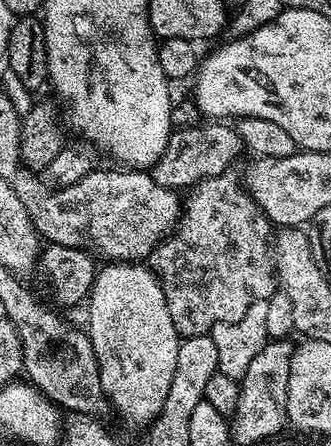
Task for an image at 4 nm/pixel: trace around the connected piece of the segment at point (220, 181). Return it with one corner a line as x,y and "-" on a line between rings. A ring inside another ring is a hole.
226,172
213,176
209,179
201,179
190,187
188,198
184,197
181,202
181,213
174,231
167,235
162,242
158,242
149,259
149,269
155,274
155,278
161,284
165,292
165,304
169,304
169,316
173,316
173,324
177,332
183,338
192,338
202,334
210,334
213,324
241,320
245,312
252,304
266,302
277,292
277,279
275,277
275,260
273,257
273,224
261,212
261,208
249,196
249,192
241,185
241,178
238,173

